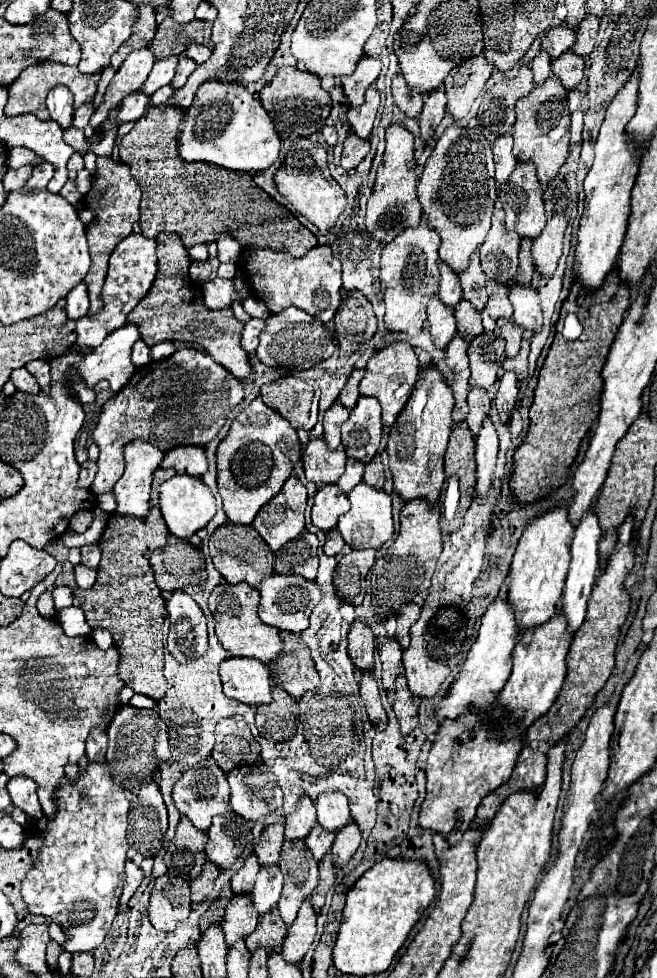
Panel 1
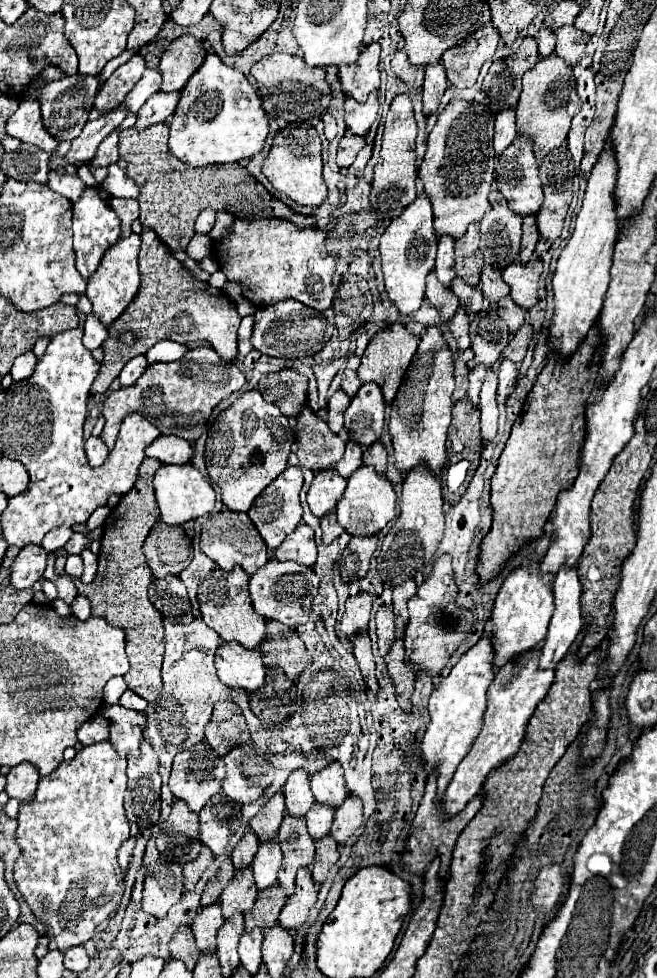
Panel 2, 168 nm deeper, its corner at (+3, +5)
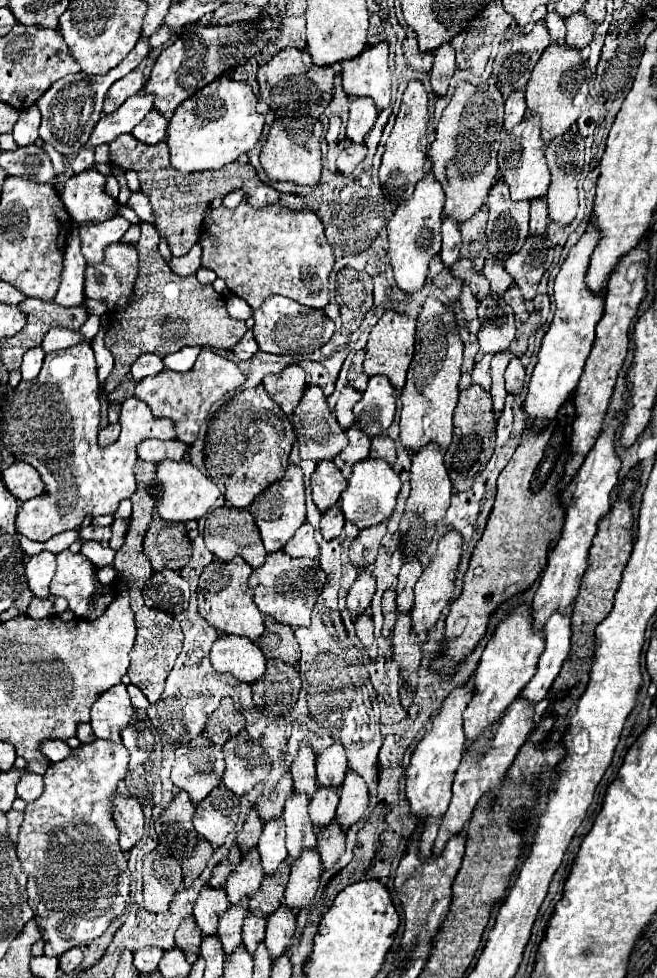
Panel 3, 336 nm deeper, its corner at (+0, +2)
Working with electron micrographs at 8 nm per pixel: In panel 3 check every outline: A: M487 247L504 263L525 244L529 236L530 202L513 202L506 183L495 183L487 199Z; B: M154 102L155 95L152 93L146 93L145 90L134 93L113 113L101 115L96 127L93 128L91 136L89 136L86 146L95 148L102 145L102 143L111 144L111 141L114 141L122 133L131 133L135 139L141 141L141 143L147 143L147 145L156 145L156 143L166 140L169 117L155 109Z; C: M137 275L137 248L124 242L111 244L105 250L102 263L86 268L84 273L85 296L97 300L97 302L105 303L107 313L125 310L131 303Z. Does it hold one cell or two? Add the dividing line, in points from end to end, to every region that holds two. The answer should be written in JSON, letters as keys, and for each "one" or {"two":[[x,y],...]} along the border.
{"A":"one","B":{"two":[[154,108],[141,120],[131,132]]},"C":"one"}

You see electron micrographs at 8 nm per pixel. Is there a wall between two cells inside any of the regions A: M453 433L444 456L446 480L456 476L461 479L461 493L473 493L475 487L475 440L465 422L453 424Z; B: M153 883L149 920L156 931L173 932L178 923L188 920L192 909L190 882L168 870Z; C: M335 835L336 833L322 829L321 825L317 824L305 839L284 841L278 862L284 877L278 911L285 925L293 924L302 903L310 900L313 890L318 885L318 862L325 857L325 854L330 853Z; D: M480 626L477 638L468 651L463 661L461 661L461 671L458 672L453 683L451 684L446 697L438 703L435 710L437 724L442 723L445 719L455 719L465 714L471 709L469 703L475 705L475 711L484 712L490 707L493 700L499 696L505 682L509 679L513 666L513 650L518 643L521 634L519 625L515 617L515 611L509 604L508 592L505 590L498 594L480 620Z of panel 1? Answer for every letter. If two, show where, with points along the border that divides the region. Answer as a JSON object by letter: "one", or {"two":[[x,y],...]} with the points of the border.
{"A":"one","B":"one","C":{"two":[[304,839],[308,851],[317,862]]},"D":"one"}

